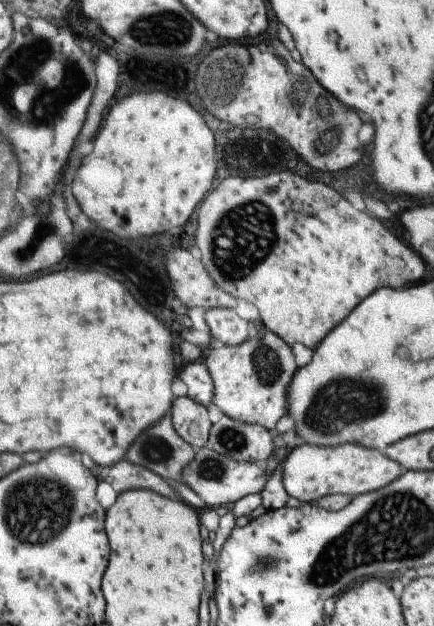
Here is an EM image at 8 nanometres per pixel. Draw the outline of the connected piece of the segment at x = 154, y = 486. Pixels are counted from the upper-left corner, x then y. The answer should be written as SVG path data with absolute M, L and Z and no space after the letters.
M125 459L109 469L105 480L111 483L119 495L133 489L149 489L159 491L167 498L181 499L160 474Z

